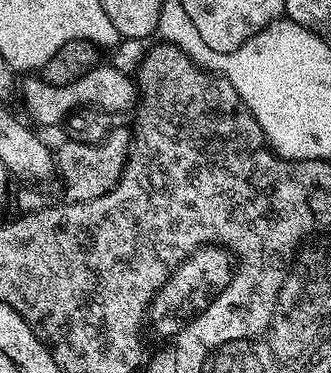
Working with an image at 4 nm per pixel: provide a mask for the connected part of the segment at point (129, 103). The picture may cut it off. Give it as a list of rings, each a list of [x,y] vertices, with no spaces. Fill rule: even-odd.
[[[99,64],[87,76],[75,80],[71,84],[47,84],[44,77],[29,76],[25,83],[20,83],[21,102],[25,110],[41,126],[60,127],[65,119],[82,106],[94,106],[104,110],[110,116],[118,116],[124,110],[132,111],[137,105],[139,87],[132,77],[119,72],[112,64]],[[37,77],[37,78],[33,78]]]

